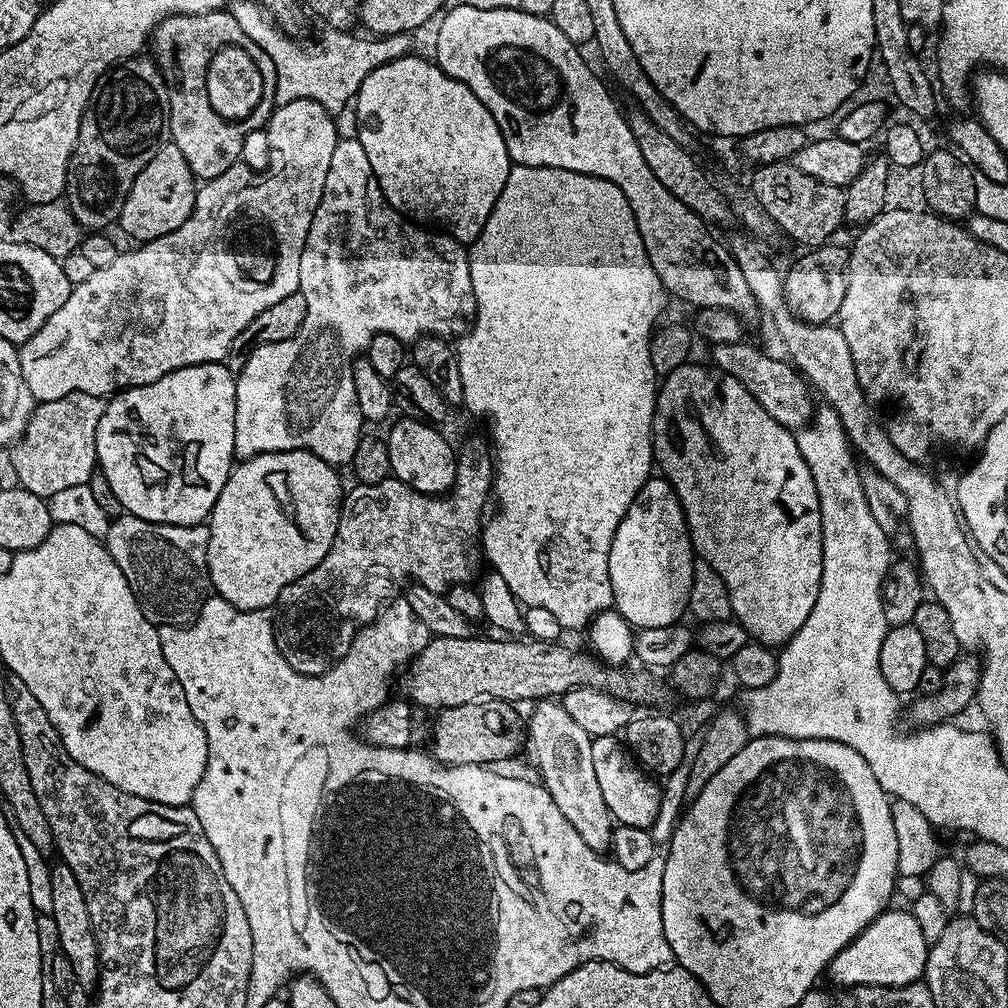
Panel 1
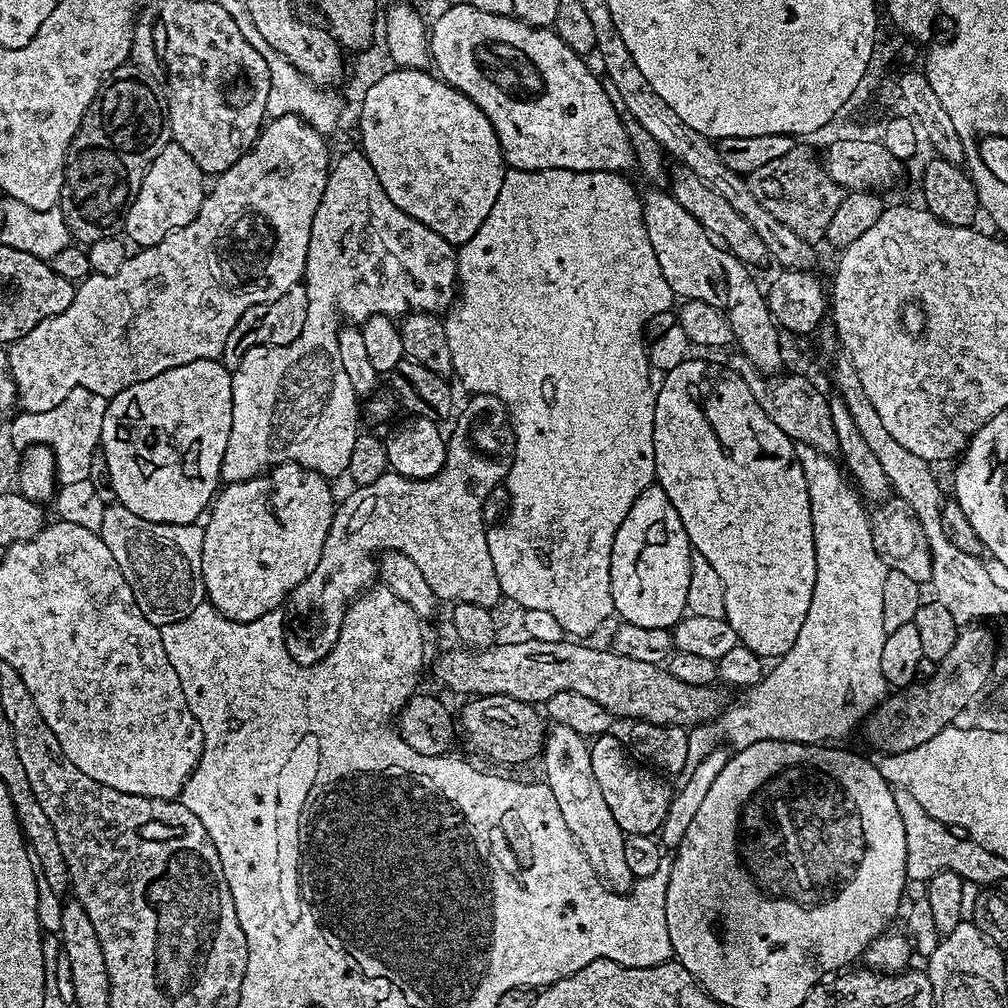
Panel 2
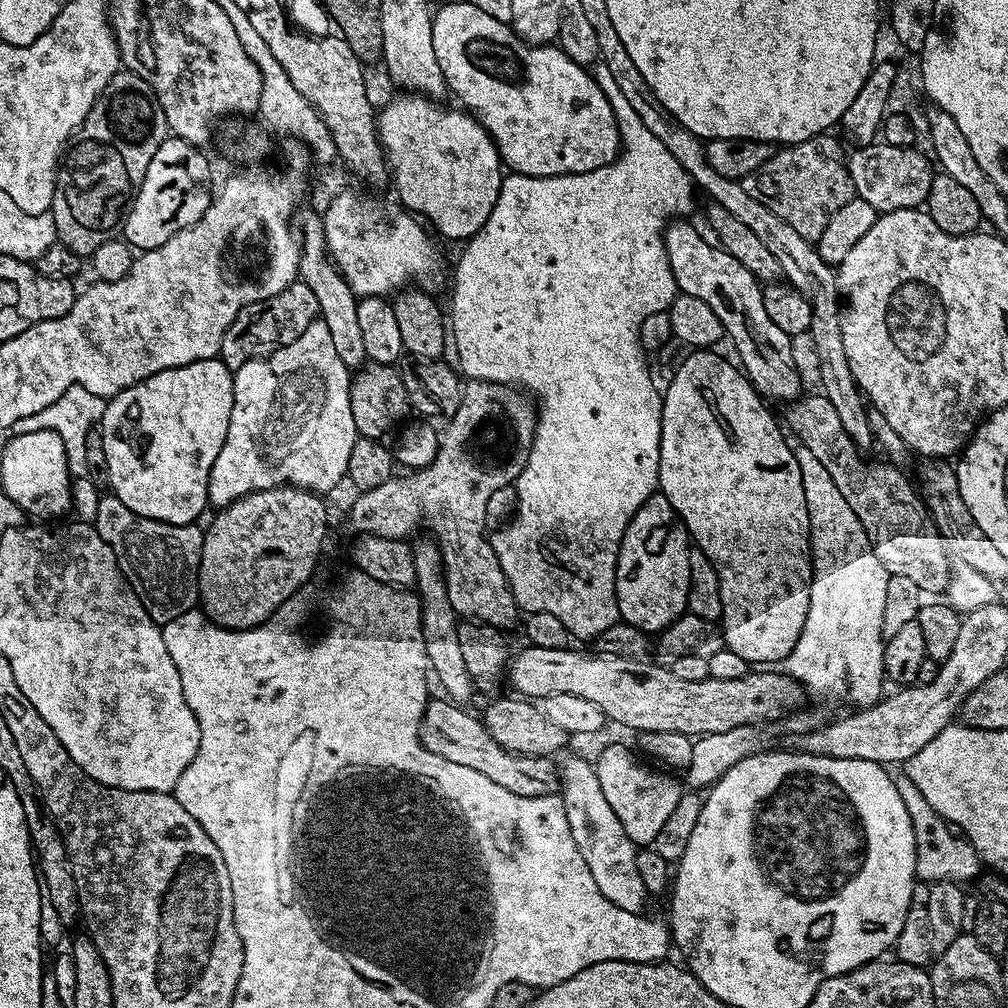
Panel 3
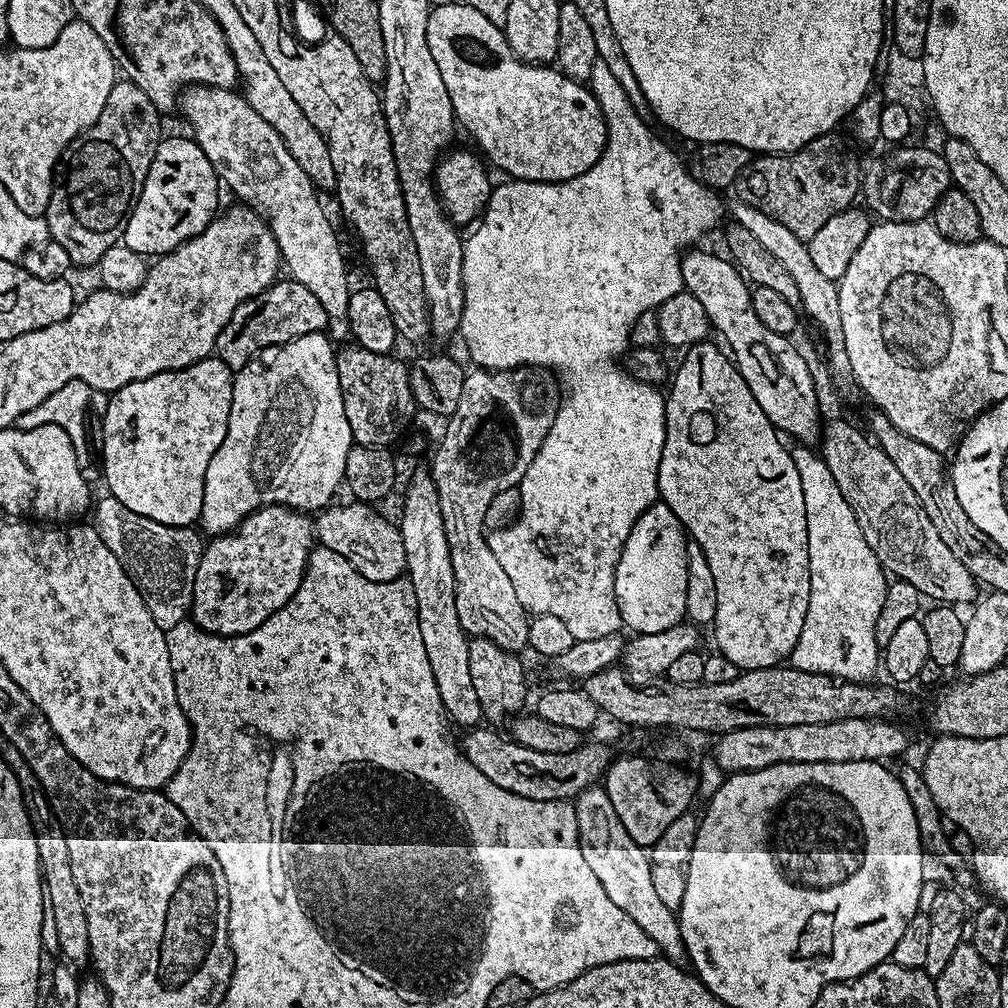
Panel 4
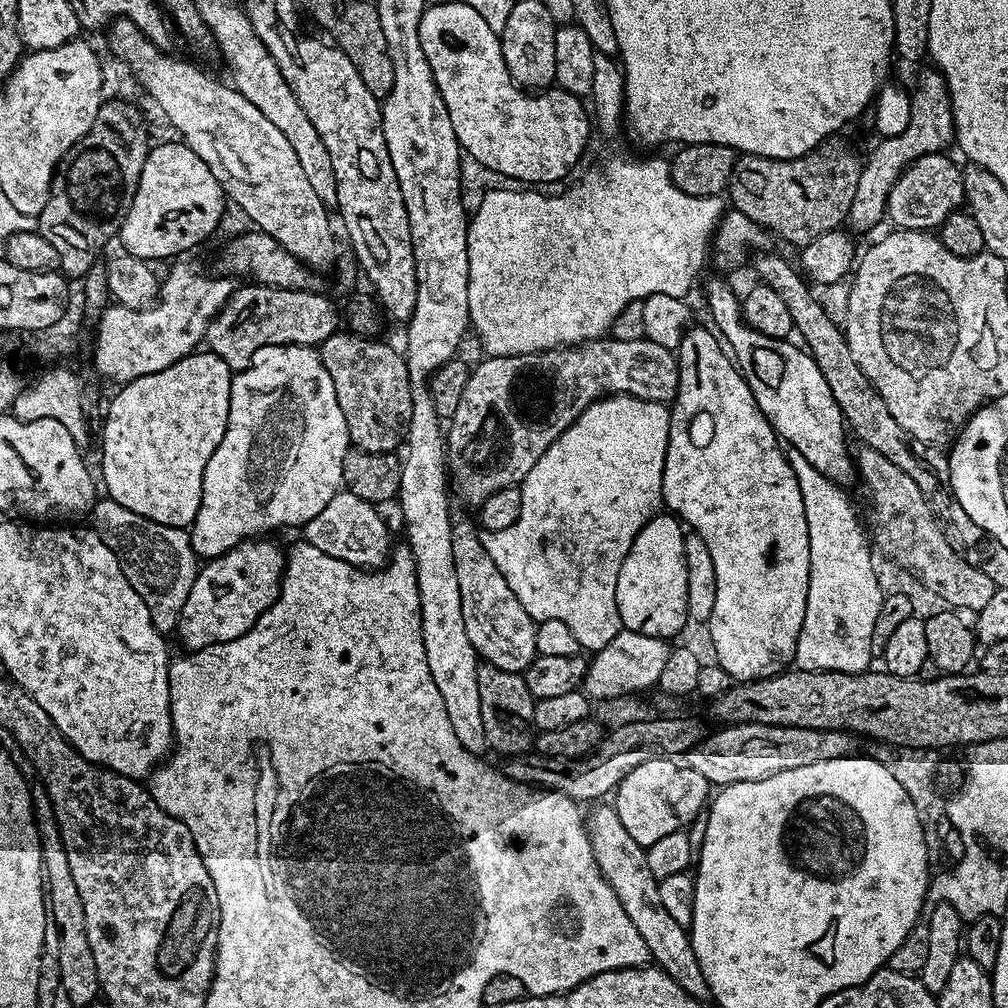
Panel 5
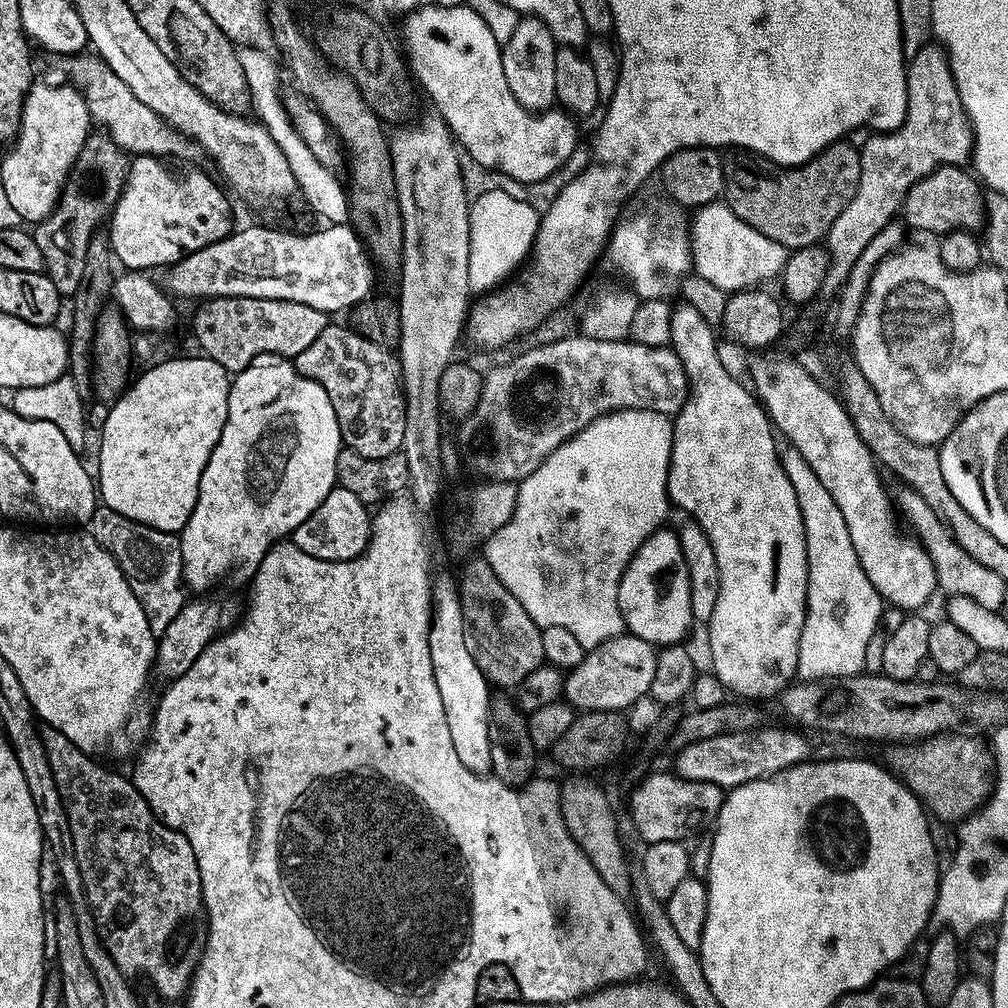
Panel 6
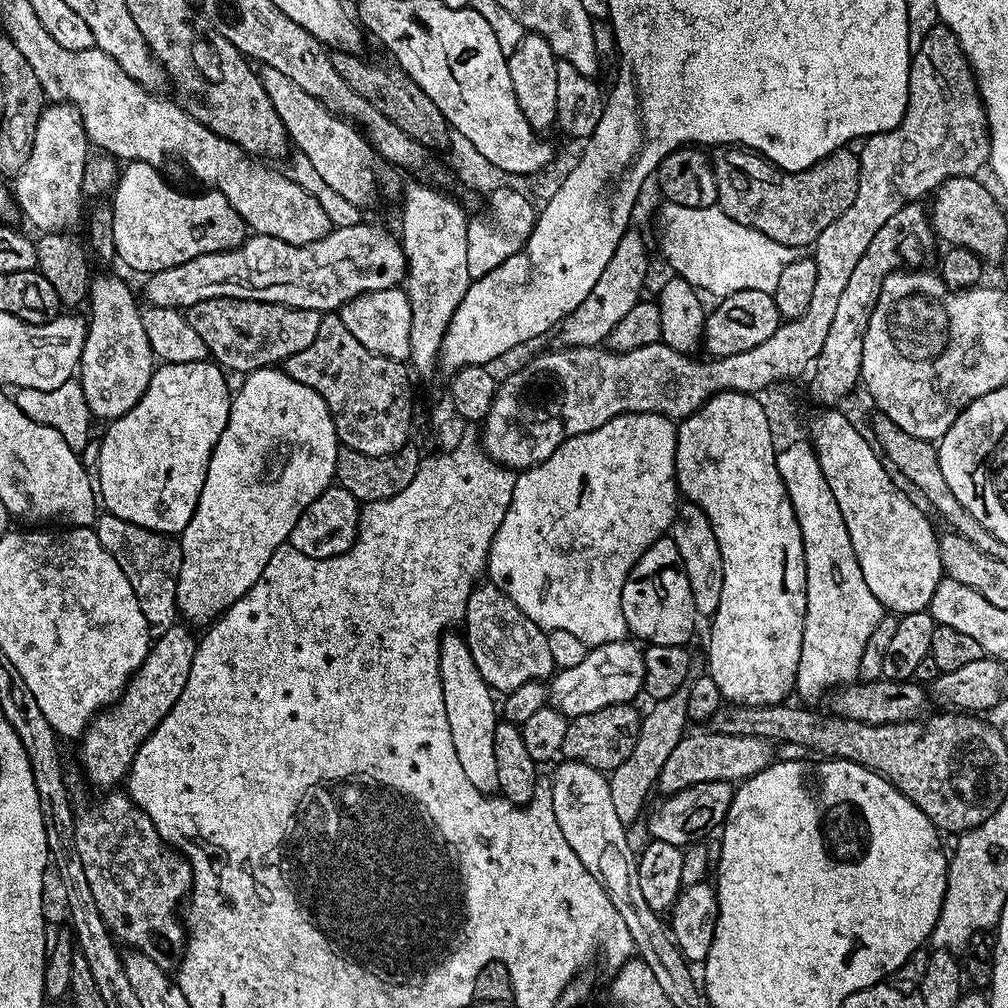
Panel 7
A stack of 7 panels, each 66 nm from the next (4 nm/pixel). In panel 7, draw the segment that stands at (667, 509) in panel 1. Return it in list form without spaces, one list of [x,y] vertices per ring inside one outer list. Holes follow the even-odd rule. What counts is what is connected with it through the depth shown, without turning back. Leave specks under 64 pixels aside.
[[[665,534],[653,542],[646,554],[638,558],[634,570],[630,570],[626,586],[622,586],[622,614],[628,623],[629,633],[637,641],[662,646],[689,643],[698,617],[690,594],[690,578],[686,578],[678,546],[671,535]]]

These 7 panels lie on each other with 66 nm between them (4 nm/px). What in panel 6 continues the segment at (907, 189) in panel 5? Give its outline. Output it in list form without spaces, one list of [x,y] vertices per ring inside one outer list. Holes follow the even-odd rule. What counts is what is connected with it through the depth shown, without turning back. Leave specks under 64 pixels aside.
[[[943,164],[910,186],[902,201],[903,223],[909,229],[917,228],[920,232],[938,232],[937,234],[960,229],[979,229],[986,220],[985,193],[980,192],[981,181],[971,171],[964,171],[968,170],[955,164]]]

